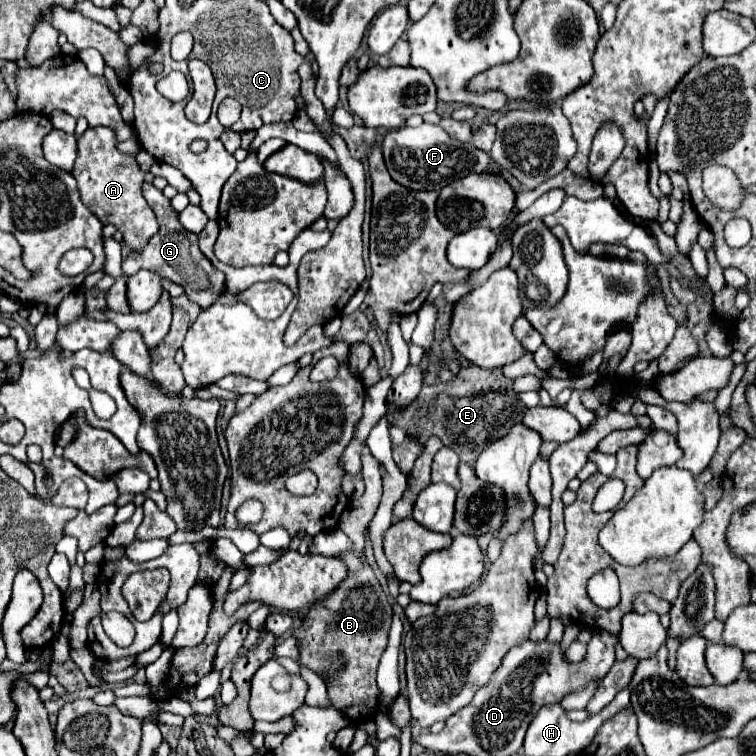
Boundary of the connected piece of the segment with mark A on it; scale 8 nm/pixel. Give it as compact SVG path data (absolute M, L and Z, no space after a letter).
M88 127L84 135L78 137L78 157L72 169L74 179L78 181L82 203L104 223L116 225L124 235L124 245L132 251L142 251L150 237L158 233L158 221L150 205L142 195L144 173L138 169L138 163L130 155L122 155L116 149L116 135L108 127Z

